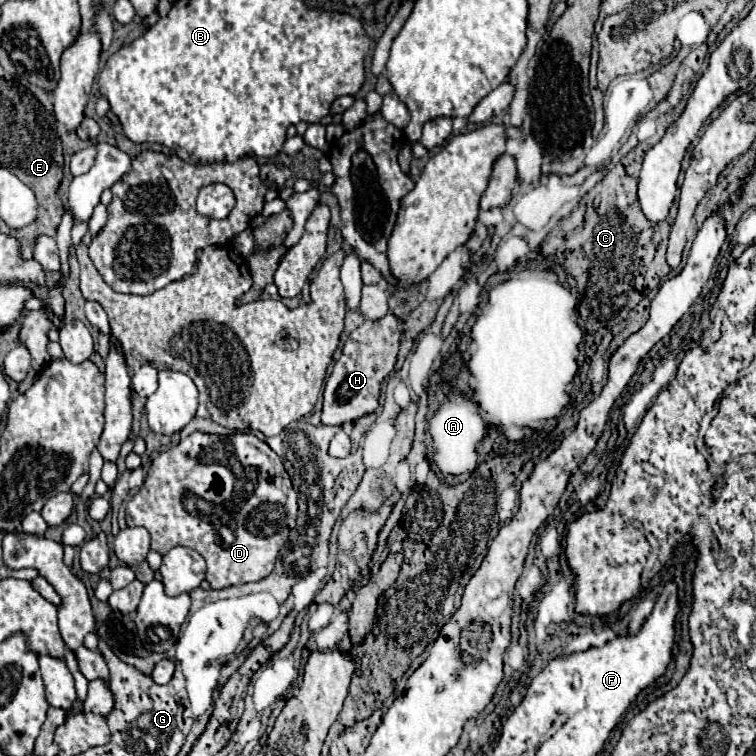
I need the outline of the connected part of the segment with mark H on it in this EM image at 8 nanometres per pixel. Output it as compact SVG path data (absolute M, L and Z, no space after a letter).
M387 313L377 321L365 321L357 327L343 345L341 357L337 359L327 383L321 421L323 425L343 425L347 421L357 421L373 413L379 405L381 381L391 373L399 351L401 331L397 329L397 317Z

